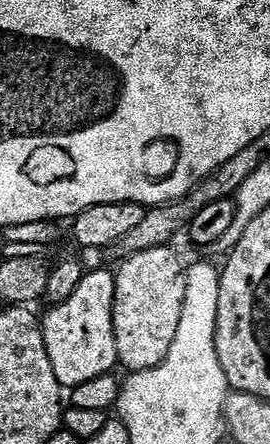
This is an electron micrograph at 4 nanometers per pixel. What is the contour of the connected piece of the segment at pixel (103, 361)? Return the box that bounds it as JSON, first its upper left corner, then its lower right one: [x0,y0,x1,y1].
[41,269,118,390]

